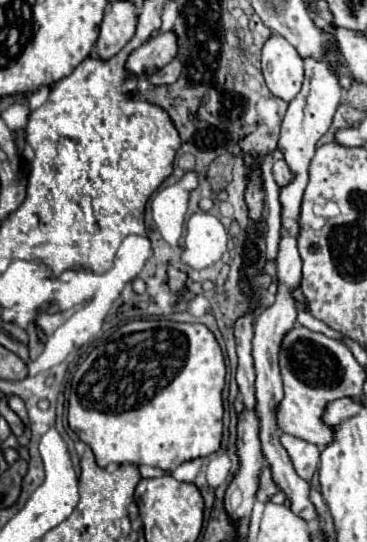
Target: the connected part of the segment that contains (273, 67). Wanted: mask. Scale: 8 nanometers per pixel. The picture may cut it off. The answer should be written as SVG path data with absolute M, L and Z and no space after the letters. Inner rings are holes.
M271 36L263 46L261 64L271 94L291 102L303 84L303 60L297 50L285 38Z

